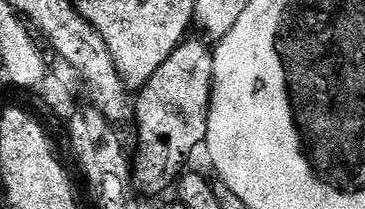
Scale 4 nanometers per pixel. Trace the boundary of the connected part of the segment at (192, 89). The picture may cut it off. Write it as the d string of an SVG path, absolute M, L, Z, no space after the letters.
M185 39L175 48L173 55L153 71L153 79L149 79L134 98L133 121L139 124L139 146L135 153L133 149L133 181L136 186L144 184L149 189L167 189L171 185L172 188L184 172L183 164L194 155L198 145L200 148L206 142L211 88L215 82L215 54L206 40L191 40Z

